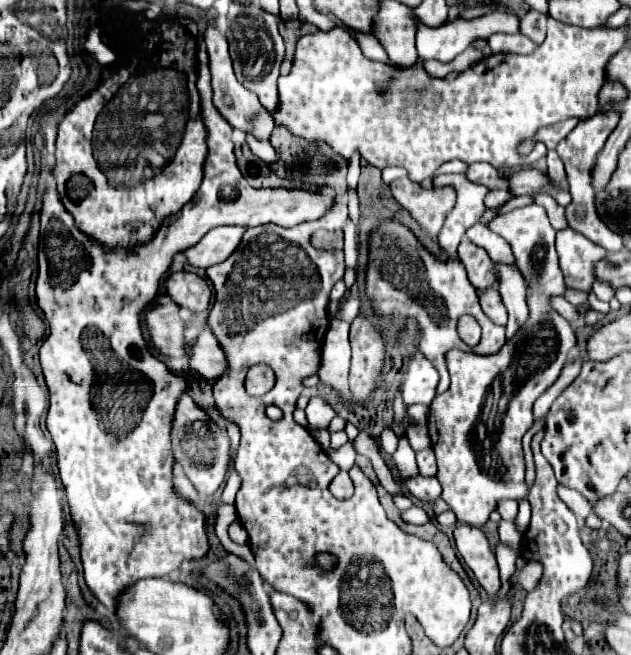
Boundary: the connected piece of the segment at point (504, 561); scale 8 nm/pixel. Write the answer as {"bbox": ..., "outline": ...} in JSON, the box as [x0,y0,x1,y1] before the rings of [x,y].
{"bbox":[495,542,517,598],"outline":[[[499,542],[496,546],[495,556],[502,581],[502,586],[497,592],[497,598],[499,598],[499,596],[503,596],[510,590],[509,578],[515,570],[517,556],[508,544],[502,542]]]}

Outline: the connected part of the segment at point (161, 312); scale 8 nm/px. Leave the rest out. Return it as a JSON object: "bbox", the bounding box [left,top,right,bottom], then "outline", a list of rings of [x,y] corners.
{"bbox":[143,294,183,356],"outline":[[[159,294],[151,306],[143,312],[143,320],[149,332],[149,342],[163,356],[183,354],[183,326],[175,310],[175,302],[167,294]]]}

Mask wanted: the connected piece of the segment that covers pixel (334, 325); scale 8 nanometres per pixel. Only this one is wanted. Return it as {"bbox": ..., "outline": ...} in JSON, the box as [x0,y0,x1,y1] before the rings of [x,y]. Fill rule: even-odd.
{"bbox":[319,320,351,398],"outline":[[[333,320],[323,338],[323,354],[321,354],[321,368],[319,378],[329,382],[341,396],[351,398],[347,376],[349,376],[349,360],[351,360],[351,346],[349,346],[349,322]]]}

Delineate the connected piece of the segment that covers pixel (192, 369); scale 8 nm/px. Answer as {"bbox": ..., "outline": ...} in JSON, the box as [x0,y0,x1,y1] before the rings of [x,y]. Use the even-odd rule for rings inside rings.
{"bbox":[189,330,225,382],"outline":[[[203,330],[199,338],[195,340],[191,354],[189,354],[189,374],[195,380],[209,382],[213,380],[213,376],[223,372],[223,368],[225,368],[223,352],[215,336],[209,330]]]}

